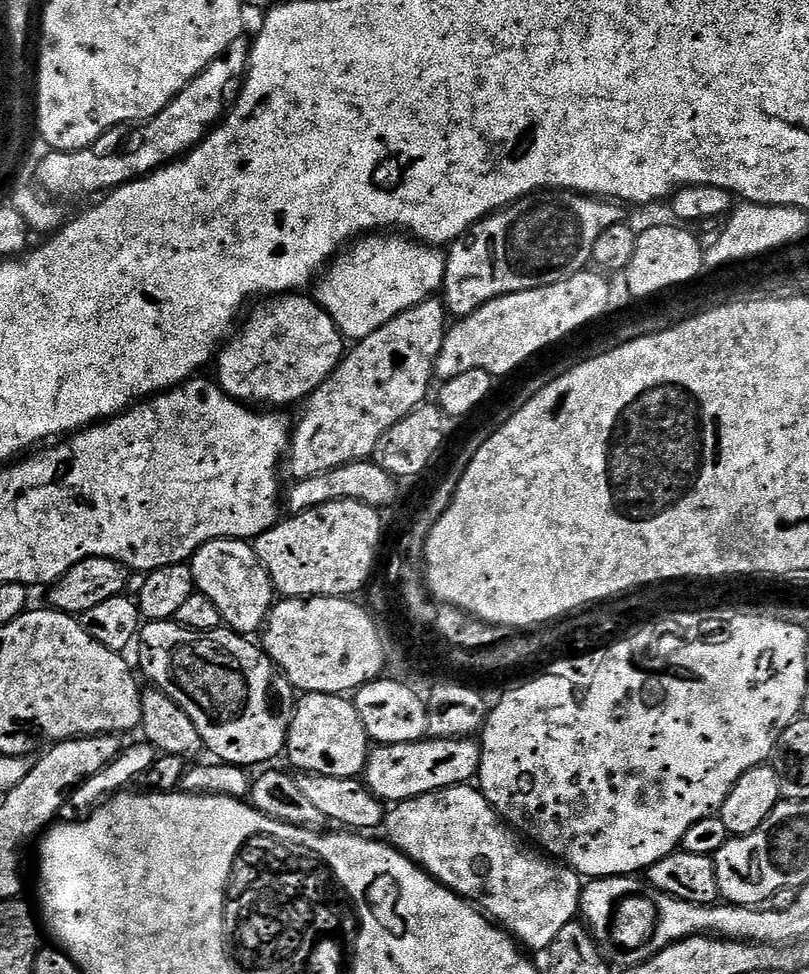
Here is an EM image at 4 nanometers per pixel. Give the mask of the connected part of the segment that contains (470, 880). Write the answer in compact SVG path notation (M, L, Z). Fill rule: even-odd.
M455 784L452 788L401 800L393 808L396 809L393 812L391 809L385 815L382 825L387 843L429 872L439 884L445 884L451 892L456 892L475 905L485 916L515 937L525 949L547 950L558 936L558 930L577 919L582 887L580 873L555 859L545 858L531 847L524 848L525 841L501 820L479 787Z

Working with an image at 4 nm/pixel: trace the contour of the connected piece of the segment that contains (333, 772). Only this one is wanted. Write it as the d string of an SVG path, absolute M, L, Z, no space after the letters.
M309 692L295 701L292 721L288 727L288 743L286 757L301 773L313 772L334 778L359 777L368 763L370 741L366 734L366 726L362 726L362 718L358 718L358 710L351 699L343 695L331 696L325 692Z

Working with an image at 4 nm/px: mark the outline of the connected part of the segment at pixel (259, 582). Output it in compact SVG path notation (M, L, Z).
M234 538L211 540L193 553L190 567L197 591L218 607L223 621L232 631L250 636L265 625L274 604L274 589L251 543Z

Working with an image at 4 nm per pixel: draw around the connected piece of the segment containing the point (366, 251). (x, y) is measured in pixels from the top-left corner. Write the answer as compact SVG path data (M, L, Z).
M368 234L357 239L331 261L330 267L319 277L320 285L319 280L315 285L314 299L328 311L345 341L364 340L374 334L374 330L386 326L390 318L410 310L410 306L433 299L444 287L447 265L448 257L439 247L421 244L419 240L404 234Z

